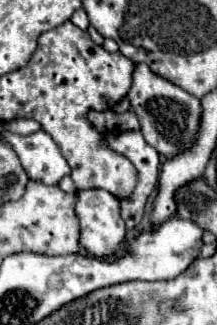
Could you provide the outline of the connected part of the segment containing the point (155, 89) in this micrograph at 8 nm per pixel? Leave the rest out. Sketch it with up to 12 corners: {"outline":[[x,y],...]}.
{"outline":[[137,64],[131,110],[165,158],[193,146],[201,100]]}

